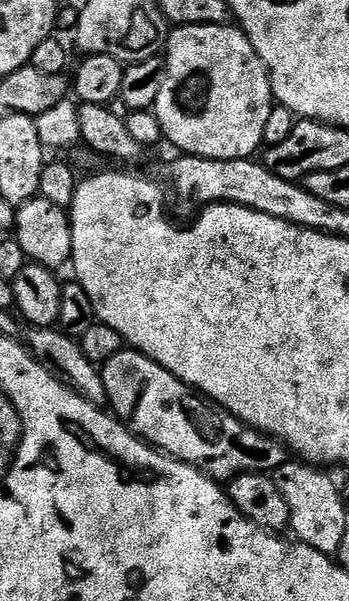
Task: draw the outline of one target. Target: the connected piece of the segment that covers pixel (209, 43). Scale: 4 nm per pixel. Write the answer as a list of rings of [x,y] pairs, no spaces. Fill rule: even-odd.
[[[228,23],[183,24],[174,27],[169,33],[167,51],[164,53],[163,90],[159,90],[155,111],[162,137],[166,141],[170,140],[177,150],[190,156],[247,160],[256,157],[259,149],[265,144],[263,130],[275,103],[273,84],[269,80],[265,64],[251,46],[249,37],[240,27],[229,27]]]

